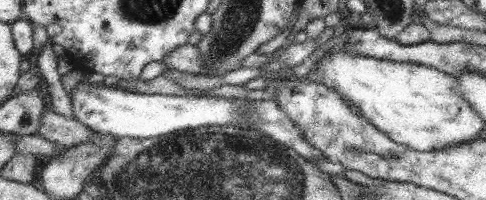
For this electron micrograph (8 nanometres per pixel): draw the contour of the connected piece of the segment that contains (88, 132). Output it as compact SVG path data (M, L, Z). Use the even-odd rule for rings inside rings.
M54 110L44 111L37 134L67 148L89 141L96 132L76 118L58 114Z

